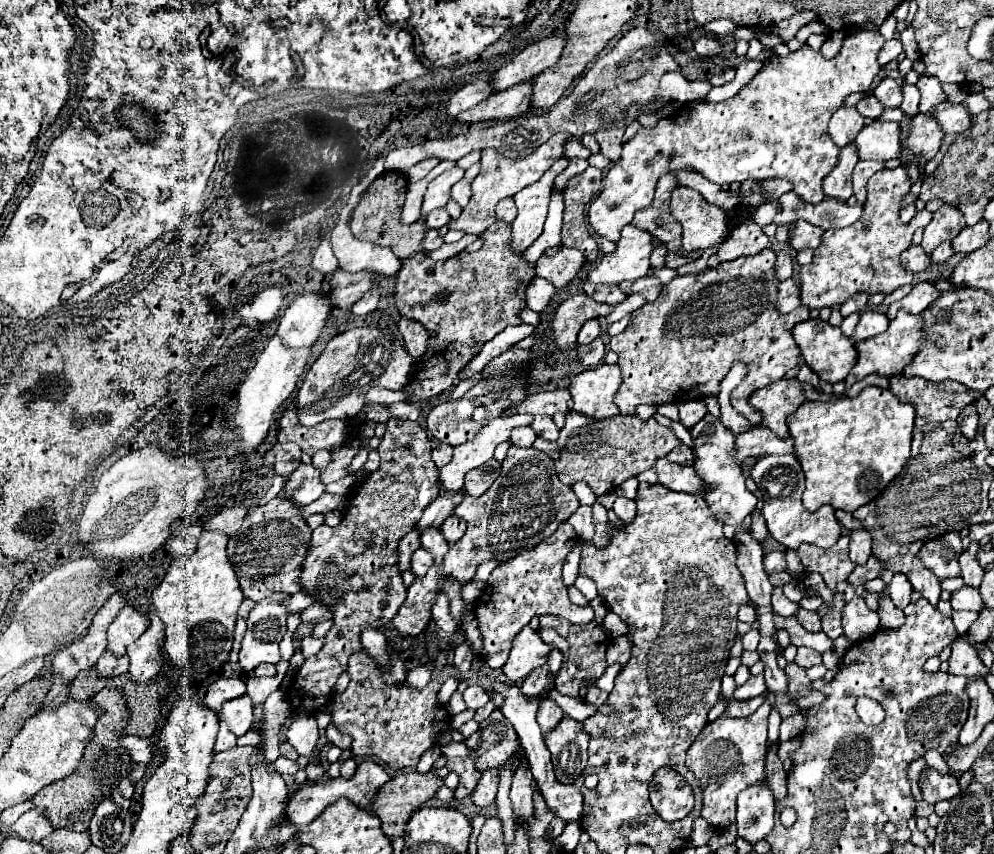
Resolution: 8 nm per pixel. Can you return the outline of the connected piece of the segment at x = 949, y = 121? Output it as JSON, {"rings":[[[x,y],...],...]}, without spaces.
{"rings":[[[943,102],[933,108],[933,114],[935,114],[937,122],[943,126],[945,134],[951,134],[951,132],[961,134],[973,126],[973,116],[969,114],[969,110],[963,104]]]}

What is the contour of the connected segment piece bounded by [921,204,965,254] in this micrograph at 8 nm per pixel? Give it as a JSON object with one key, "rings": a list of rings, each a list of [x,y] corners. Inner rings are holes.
{"rings":[[[943,204],[935,214],[929,226],[925,228],[921,248],[927,250],[929,254],[945,240],[953,240],[955,234],[959,234],[965,228],[965,218],[963,212],[955,206]]]}

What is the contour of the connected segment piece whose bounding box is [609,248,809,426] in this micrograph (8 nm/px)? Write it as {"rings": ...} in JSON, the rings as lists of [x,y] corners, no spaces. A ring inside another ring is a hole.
{"rings":[[[765,248],[757,256],[743,256],[731,262],[721,262],[717,268],[705,268],[699,274],[685,274],[673,278],[657,302],[647,302],[643,308],[633,312],[627,328],[613,336],[609,348],[619,354],[619,366],[623,372],[623,384],[615,396],[615,404],[621,414],[633,416],[639,404],[679,404],[687,400],[701,400],[705,396],[717,398],[719,384],[733,366],[733,362],[743,362],[747,366],[745,380],[731,392],[731,406],[743,414],[751,424],[759,426],[763,422],[761,412],[749,404],[749,396],[769,382],[783,378],[791,368],[799,366],[801,350],[793,340],[793,326],[809,320],[809,308],[801,306],[789,314],[779,314],[777,310],[777,288],[779,280],[775,276],[775,252]]]}

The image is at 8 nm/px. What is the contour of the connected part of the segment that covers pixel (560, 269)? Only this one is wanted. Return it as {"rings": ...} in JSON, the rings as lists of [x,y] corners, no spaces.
{"rings":[[[563,246],[563,250],[559,250],[555,256],[543,254],[535,262],[535,270],[537,276],[549,280],[555,288],[565,288],[573,282],[573,278],[583,268],[583,264],[585,264],[585,256],[579,250]]]}

